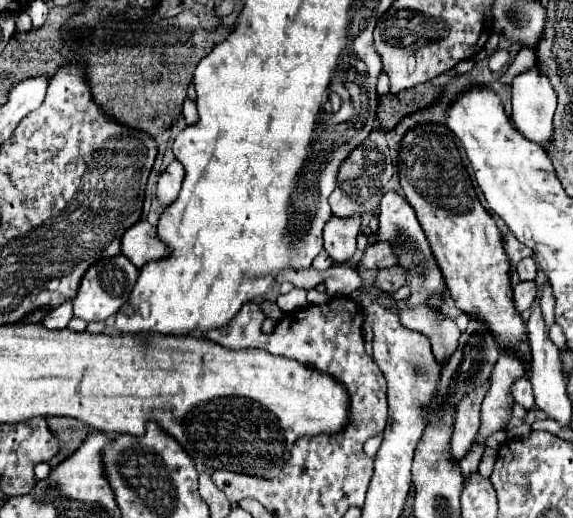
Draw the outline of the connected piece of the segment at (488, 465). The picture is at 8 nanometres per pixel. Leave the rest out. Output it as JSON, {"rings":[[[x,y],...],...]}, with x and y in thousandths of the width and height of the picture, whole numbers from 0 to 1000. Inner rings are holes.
{"rings":[[[852,865],[848,876],[845,876],[845,884],[841,884],[841,900],[834,903],[834,911],[838,911],[841,919],[855,923],[855,915],[859,915],[859,907],[862,907],[862,892],[866,892],[866,869]]]}

